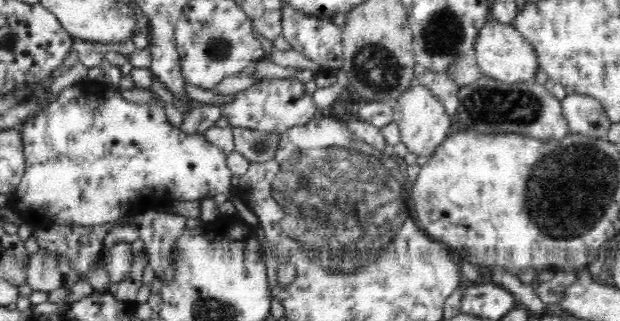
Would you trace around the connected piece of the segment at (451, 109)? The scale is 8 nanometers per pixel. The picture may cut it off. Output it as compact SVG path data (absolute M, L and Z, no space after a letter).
M424 70L419 77L415 78L414 83L430 89L433 95L445 106L449 115L456 114L457 108L460 107L460 101L458 100L460 87L451 76L445 72L435 73L431 70Z

